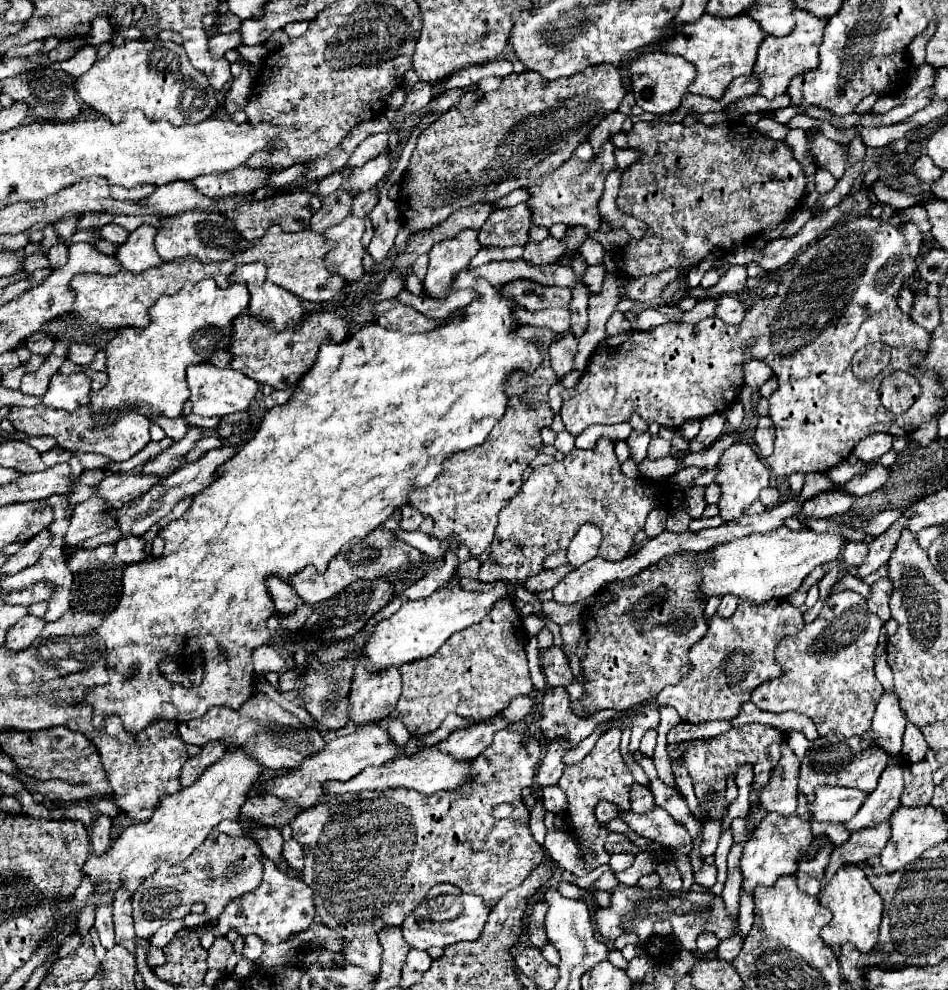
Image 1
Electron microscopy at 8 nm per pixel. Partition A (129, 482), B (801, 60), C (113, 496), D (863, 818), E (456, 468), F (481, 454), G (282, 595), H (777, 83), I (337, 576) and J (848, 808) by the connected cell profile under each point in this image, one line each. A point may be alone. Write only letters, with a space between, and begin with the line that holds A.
A C
B H
D
E F
G
I
J

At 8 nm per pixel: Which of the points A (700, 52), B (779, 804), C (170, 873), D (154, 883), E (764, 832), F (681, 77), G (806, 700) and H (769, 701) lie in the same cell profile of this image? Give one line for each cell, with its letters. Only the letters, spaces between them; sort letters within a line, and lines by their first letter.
A
B
C D
E
F
G H

